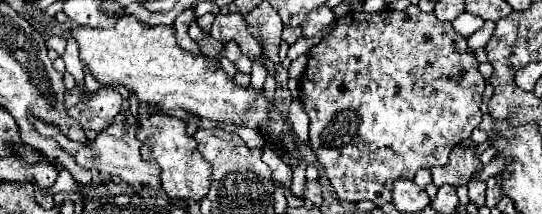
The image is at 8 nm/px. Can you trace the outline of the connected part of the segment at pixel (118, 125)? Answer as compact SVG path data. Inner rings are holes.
M121 110L115 120L111 122L111 126L107 126L105 130L101 130L97 134L97 138L89 140L87 144L81 144L81 142L73 142L69 140L57 126L53 124L47 124L47 122L41 122L41 120L35 120L33 116L29 116L29 120L33 122L35 130L41 134L41 136L49 136L49 138L55 138L59 142L59 146L69 152L75 162L87 170L99 170L101 174L109 174L109 176L119 176L123 182L131 184L131 186L151 186L151 188L161 188L161 180L159 180L159 172L161 168L157 168L157 164L153 162L143 162L139 150L141 150L141 142L137 140L137 132L139 132L139 124L137 124L137 118L131 114L131 112L125 112ZM109 140L115 140L111 150L109 150Z

